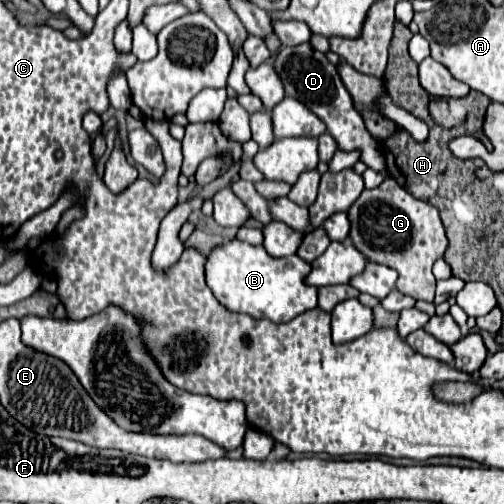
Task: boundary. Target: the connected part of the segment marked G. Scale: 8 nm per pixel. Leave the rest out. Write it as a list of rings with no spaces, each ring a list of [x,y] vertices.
[[[386,176],[378,188],[364,190],[358,196],[358,200],[348,210],[348,218],[352,244],[370,262],[394,268],[400,274],[398,290],[402,294],[408,294],[414,300],[434,300],[436,278],[432,274],[432,264],[442,258],[448,248],[448,238],[434,206],[414,198],[392,176]]]

